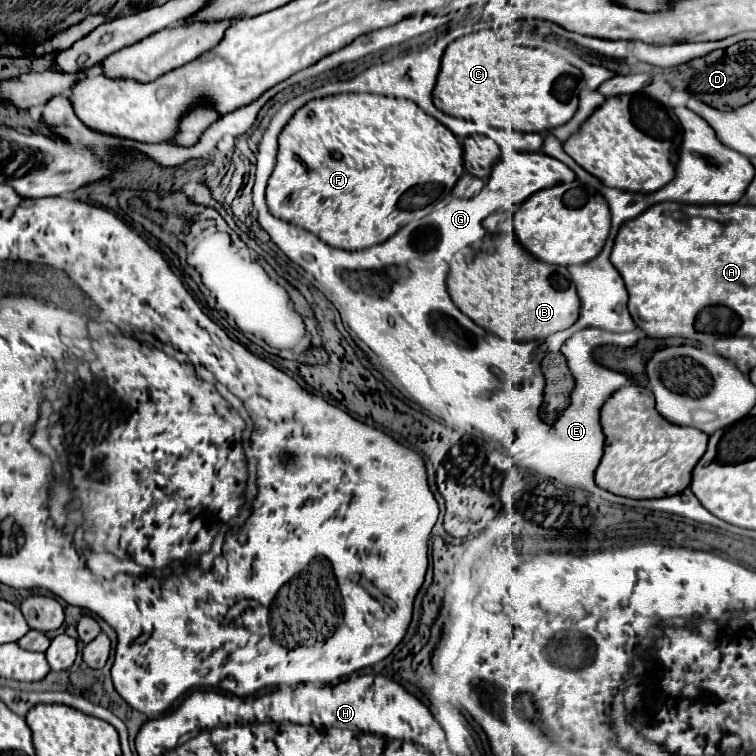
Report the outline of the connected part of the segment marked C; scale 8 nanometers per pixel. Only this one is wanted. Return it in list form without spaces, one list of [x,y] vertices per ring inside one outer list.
[[[501,27],[465,35],[447,47],[437,85],[433,89],[433,103],[443,113],[473,123],[487,123],[495,129],[513,129],[521,133],[541,133],[565,125],[575,115],[579,107],[579,91],[581,71],[577,67],[545,49],[515,45],[513,31],[509,27]]]

